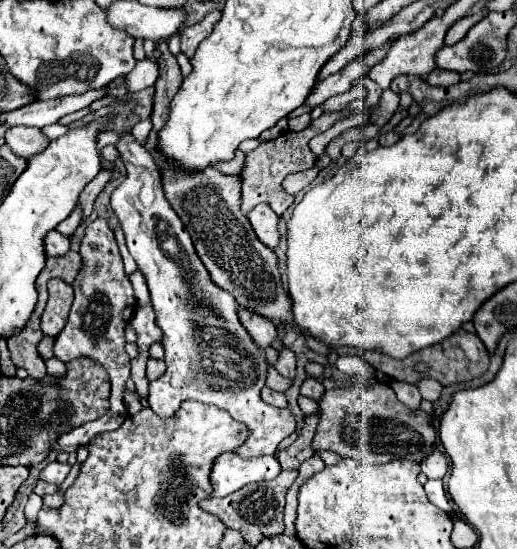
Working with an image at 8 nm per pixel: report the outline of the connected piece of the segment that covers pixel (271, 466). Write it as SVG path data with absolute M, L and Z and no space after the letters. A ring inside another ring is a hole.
M224 452L224 456L216 458L212 466L212 486L214 496L228 496L250 482L272 480L282 472L276 456L258 456L258 458L242 458L236 452Z

